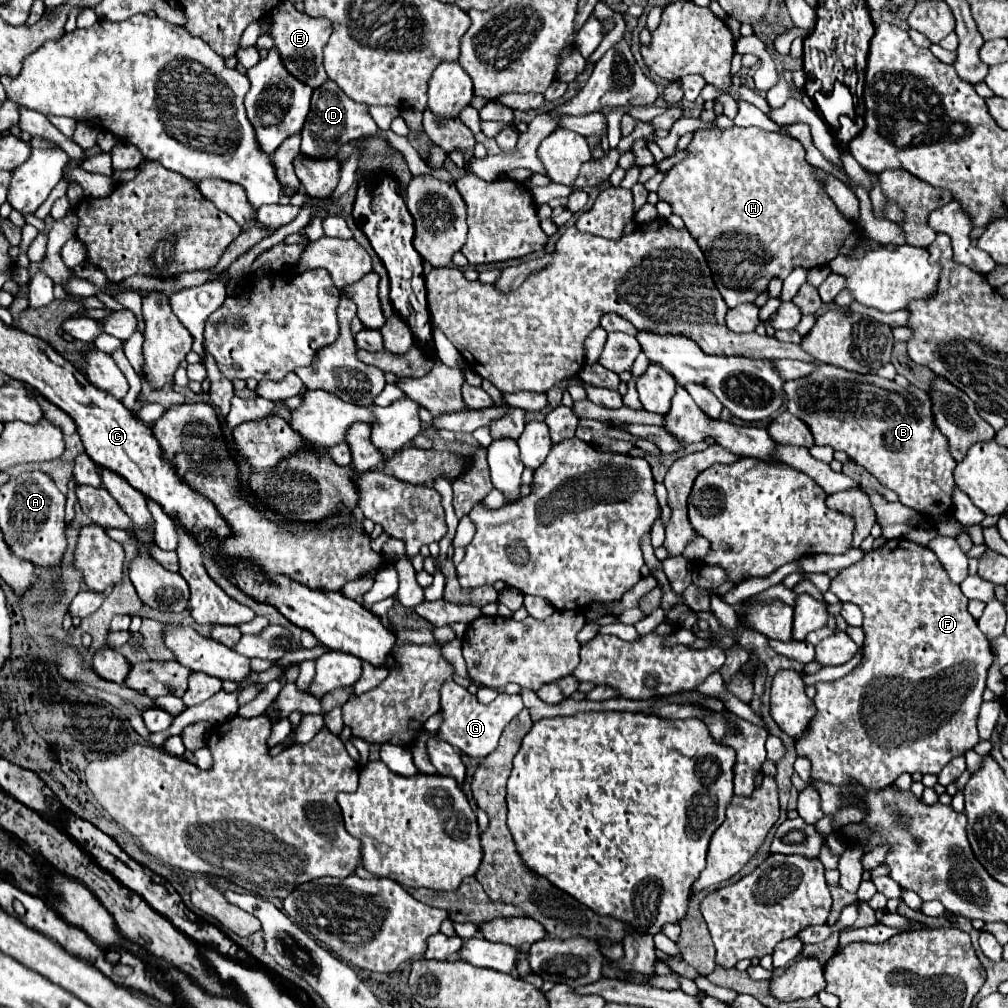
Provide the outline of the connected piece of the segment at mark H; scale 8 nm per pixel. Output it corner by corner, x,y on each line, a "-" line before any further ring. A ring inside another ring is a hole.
733,125
725,131
697,131
687,149
691,155
667,171
657,195
671,205
697,239
713,271
713,281
731,309
755,301
773,277
785,279
797,265
823,267
837,255
847,255
861,241
857,225
837,211
821,183
811,175
805,149
797,139
759,127

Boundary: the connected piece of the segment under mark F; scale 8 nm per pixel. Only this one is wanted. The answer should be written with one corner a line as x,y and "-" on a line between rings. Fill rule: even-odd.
903,537
891,539
881,549
841,569
829,591
863,609
865,655
849,675
815,685
817,713
795,745
797,755
811,759
811,777
835,785
855,779
867,789
885,789
901,773
939,773
953,757
973,749
979,743
977,715
993,655
989,641
967,611
969,599
949,579
937,555
929,547

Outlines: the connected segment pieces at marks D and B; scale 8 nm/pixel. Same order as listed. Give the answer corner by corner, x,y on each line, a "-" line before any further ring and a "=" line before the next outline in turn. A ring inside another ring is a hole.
325,81
321,87
313,91
311,99
311,111
307,117
307,125
303,127
303,141
301,141
301,153
307,157
317,159
331,159
337,155
339,147
347,141
361,139
365,135
377,133
377,123
369,115
369,105
351,101
335,83
=
823,365
811,377
801,377
787,381
787,409
801,421
805,421
815,437
815,445
829,445
835,451
845,451
851,461
863,465
873,473
879,483
893,489
899,501
923,515
941,517
951,511
951,491
953,491
953,469
957,461
949,451
947,437
937,429
931,411
929,395
919,387
899,387
891,379
883,379
875,373
861,375
853,371
843,371
839,367

